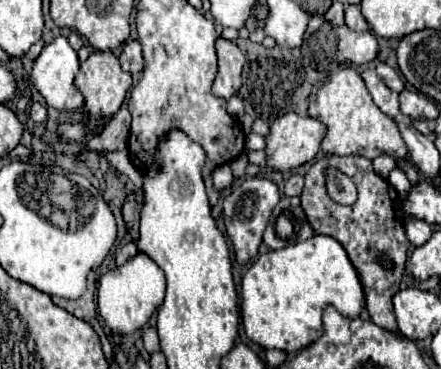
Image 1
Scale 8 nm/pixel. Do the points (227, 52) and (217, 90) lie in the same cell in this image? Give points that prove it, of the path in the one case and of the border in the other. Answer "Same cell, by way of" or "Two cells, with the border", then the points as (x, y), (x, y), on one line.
Same cell, by way of (225, 89)

